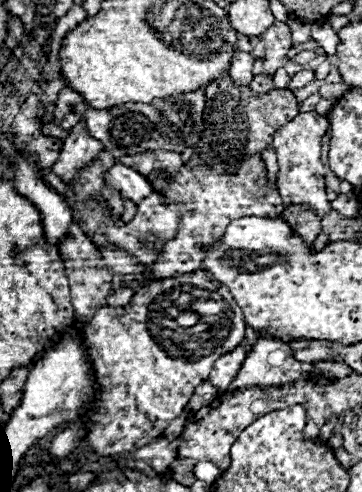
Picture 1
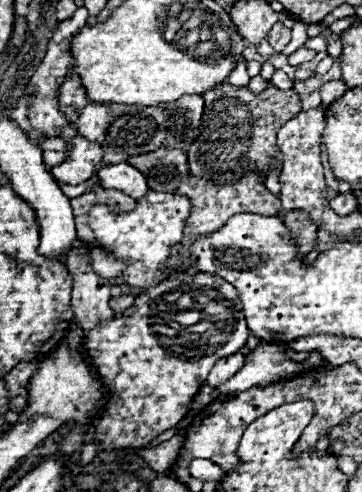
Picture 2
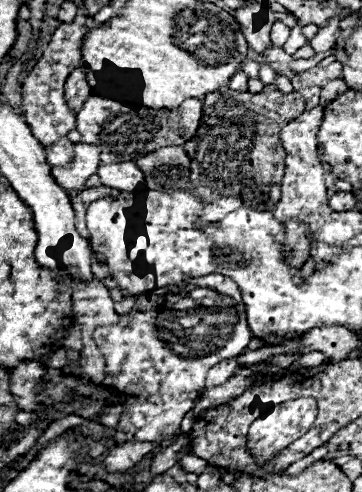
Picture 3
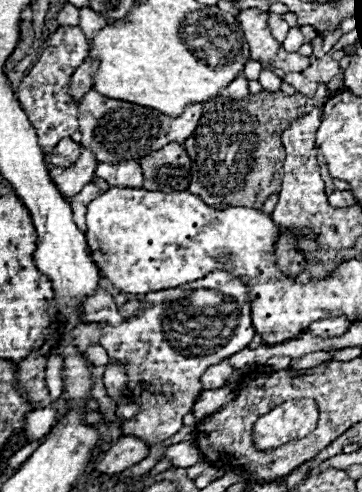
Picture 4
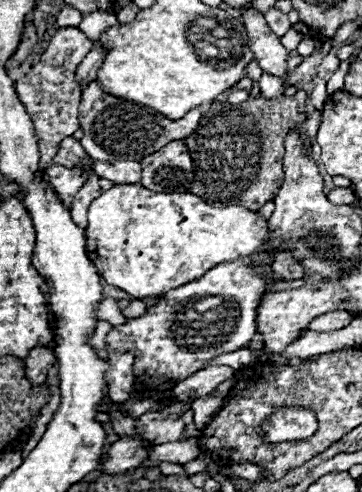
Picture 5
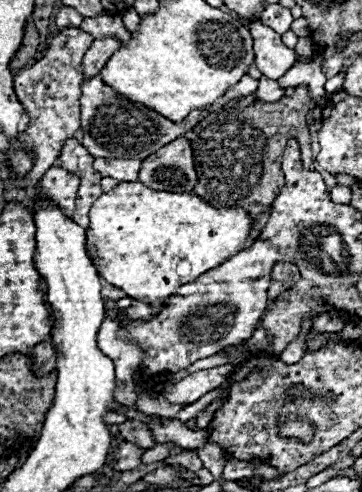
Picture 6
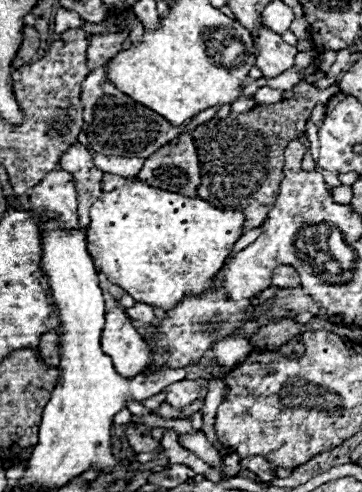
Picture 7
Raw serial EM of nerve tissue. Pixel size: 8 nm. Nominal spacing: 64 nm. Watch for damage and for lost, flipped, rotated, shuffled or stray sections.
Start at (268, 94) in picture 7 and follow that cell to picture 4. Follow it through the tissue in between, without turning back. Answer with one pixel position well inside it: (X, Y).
(272, 83)

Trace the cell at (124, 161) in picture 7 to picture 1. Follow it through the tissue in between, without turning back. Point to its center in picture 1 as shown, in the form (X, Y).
(132, 186)

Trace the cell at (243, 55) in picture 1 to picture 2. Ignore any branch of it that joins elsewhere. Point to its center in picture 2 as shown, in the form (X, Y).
(239, 78)

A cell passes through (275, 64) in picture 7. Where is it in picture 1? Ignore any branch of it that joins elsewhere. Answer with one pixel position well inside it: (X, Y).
(252, 16)

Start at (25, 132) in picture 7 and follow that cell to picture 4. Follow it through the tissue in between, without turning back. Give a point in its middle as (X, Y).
(45, 93)

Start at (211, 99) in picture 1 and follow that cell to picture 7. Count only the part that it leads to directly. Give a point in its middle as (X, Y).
(242, 158)

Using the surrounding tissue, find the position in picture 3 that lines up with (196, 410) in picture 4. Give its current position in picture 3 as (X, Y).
(196, 410)

